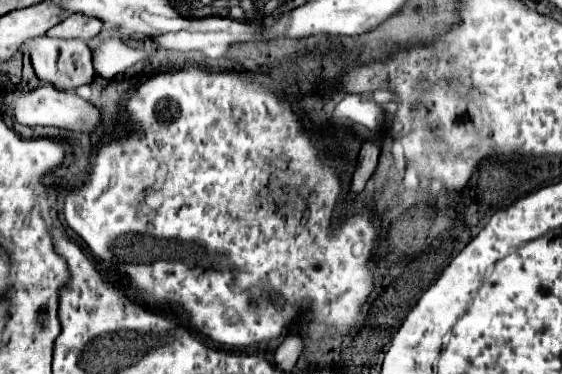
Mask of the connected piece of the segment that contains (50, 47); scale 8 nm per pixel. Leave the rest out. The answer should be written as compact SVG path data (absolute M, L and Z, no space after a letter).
M46 35L32 41L32 53L30 53L34 71L38 79L48 81L58 91L76 91L82 85L90 85L94 79L94 67L92 67L92 51L86 43L80 43L80 39L48 39Z

